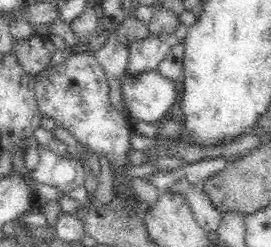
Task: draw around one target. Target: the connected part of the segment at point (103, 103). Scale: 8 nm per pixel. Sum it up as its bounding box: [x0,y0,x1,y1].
[35,52,132,173]

